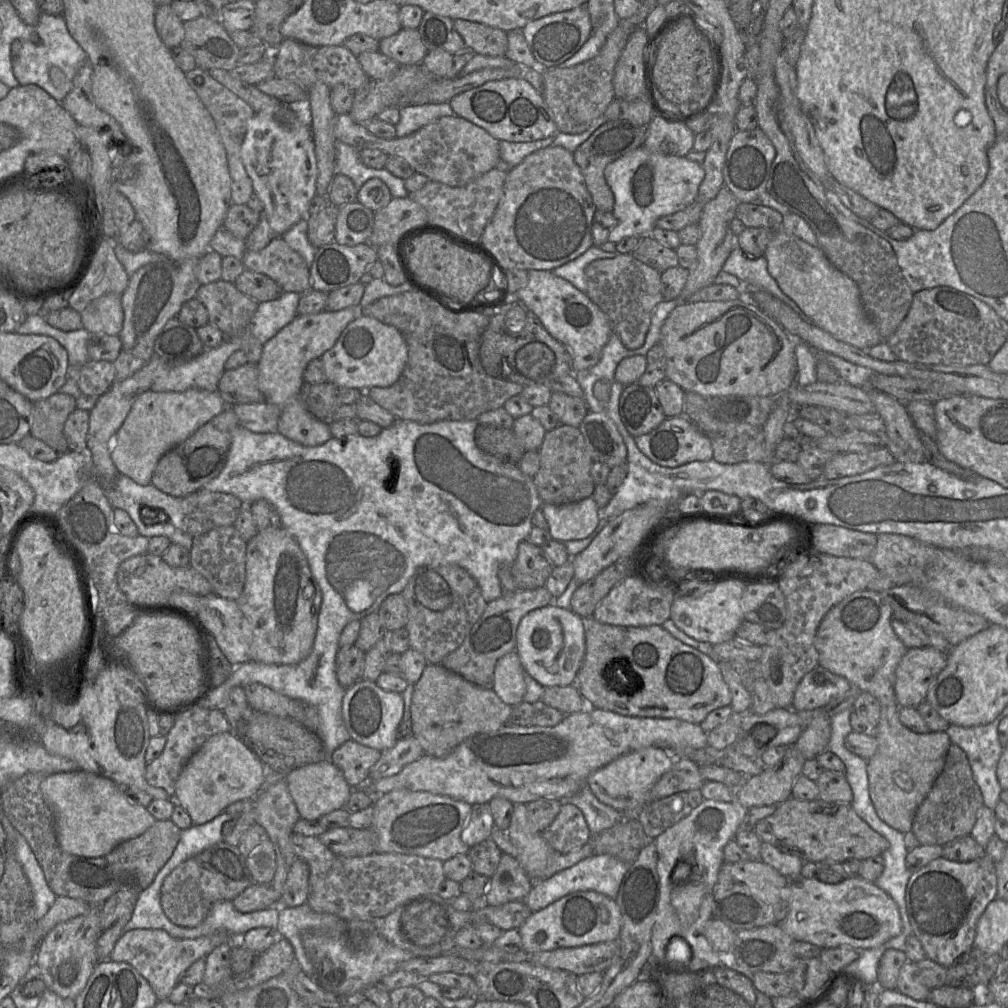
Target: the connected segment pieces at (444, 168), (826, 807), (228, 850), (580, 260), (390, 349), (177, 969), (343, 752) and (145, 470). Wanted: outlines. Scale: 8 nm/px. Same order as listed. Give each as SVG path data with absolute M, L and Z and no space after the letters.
M340 114L334 119L333 135L357 149L379 149L388 156L401 158L429 180L452 187L467 185L496 168L500 160L499 141L483 128L456 115L438 118L405 137L384 139L370 133L365 124L355 122L349 114Z
M793 797L776 805L775 811L760 820L754 832L762 842L772 844L804 862L844 863L848 859L865 860L882 855L888 841L873 830L855 812L850 804L816 800L799 800Z
M222 841L174 868L163 880L160 903L163 912L172 923L193 928L205 919L216 902L233 901L252 884L254 881L238 846Z
M592 246L576 259L553 269L551 272L557 277L569 281L573 286L586 294L587 285L585 269L593 261L598 259L612 259L619 255L618 252L605 252L599 247Z
M368 315L350 322L334 346L320 358L328 382L366 392L372 387L389 387L401 376L407 363L408 347L397 328Z
M133 929L125 932L116 942L110 958L132 965L151 985L158 1001L167 1000L181 975L197 960L205 958L216 947L232 942L225 932L196 939L178 939L161 929Z
M350 739L338 747L329 759L343 773L345 780L352 788L360 788L369 781L369 770L380 759L381 755L381 751Z
M199 388L184 392L148 390L134 401L117 431L112 445L112 461L120 474L128 476L139 485L148 485L160 458L213 417L221 414L226 406L218 391L210 392Z

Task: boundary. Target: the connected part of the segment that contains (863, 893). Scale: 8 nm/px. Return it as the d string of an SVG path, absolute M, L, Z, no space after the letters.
M861 877L827 884L817 878L788 879L788 912L778 923L794 941L804 941L821 949L849 946L857 950L878 947L902 931L899 909L882 889Z

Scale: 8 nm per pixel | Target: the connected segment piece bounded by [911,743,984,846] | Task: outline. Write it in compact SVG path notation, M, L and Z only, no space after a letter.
M952 743L942 773L917 808L911 831L921 845L944 846L956 838L971 834L982 807L984 807L983 796L973 778L968 757L958 745Z

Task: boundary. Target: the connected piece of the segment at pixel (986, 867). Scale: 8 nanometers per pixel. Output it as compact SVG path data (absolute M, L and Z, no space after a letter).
M985 856L969 862L956 862L939 857L911 874L905 890L907 916L913 934L921 943L925 955L948 968L963 953L974 947L978 921L988 904L997 898L995 862Z

